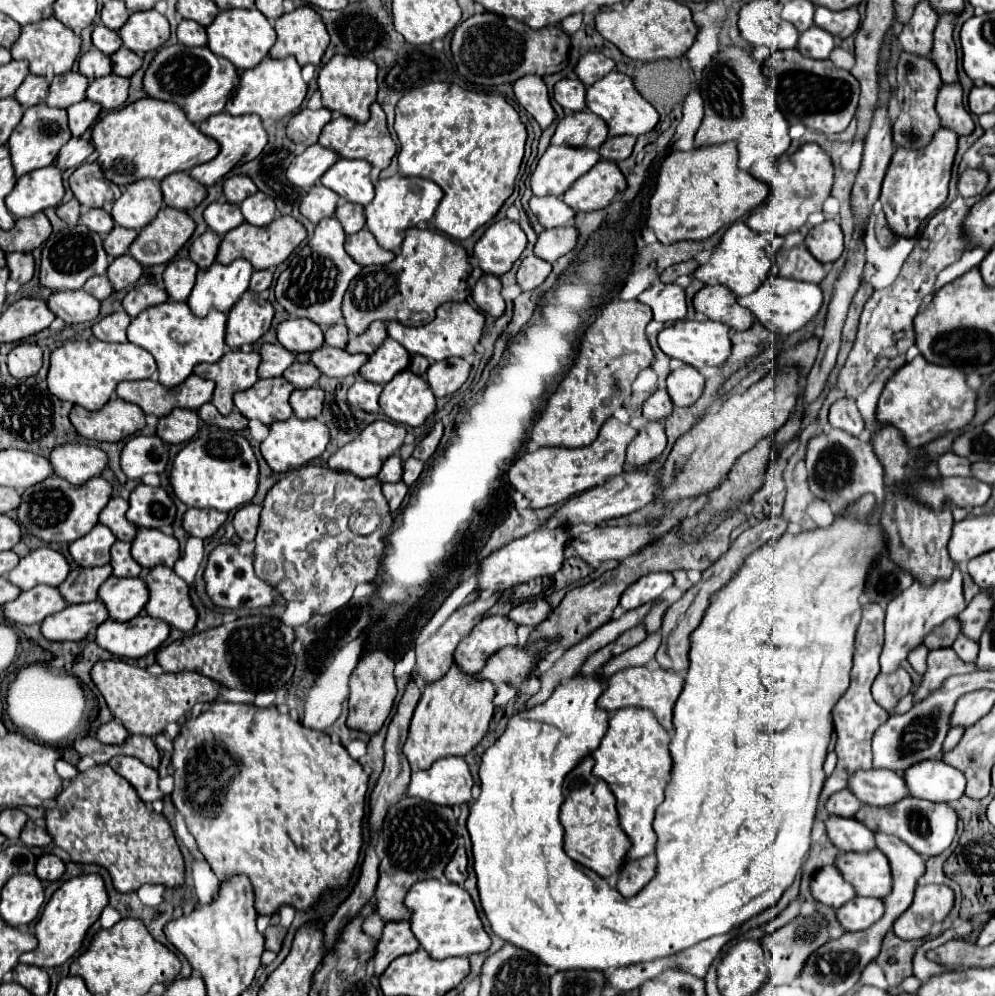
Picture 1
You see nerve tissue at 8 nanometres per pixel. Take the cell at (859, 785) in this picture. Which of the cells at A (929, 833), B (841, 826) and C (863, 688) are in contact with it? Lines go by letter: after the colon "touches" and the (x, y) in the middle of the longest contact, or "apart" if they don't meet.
A: touches (886, 805)
B: apart
C: touches (854, 773)

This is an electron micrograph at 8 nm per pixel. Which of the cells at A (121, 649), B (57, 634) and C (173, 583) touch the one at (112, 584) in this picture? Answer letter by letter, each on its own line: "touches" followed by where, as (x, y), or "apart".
A: touches (125, 621)
B: touches (105, 606)
C: touches (148, 595)

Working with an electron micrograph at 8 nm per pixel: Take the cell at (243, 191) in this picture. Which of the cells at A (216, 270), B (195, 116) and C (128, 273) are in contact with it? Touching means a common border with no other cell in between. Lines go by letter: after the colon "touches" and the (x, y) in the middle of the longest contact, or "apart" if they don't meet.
A: apart
B: apart
C: apart

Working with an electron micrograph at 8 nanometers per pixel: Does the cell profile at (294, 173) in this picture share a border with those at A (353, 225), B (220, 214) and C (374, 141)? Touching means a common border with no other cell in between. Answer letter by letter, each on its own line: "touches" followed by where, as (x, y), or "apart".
A: apart
B: apart
C: touches (329, 149)

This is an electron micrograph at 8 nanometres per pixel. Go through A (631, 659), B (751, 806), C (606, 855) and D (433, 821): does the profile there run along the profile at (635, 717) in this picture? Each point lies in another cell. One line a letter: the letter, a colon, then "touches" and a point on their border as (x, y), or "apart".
A: apart
B: touches (664, 794)
C: touches (616, 804)
D: apart

